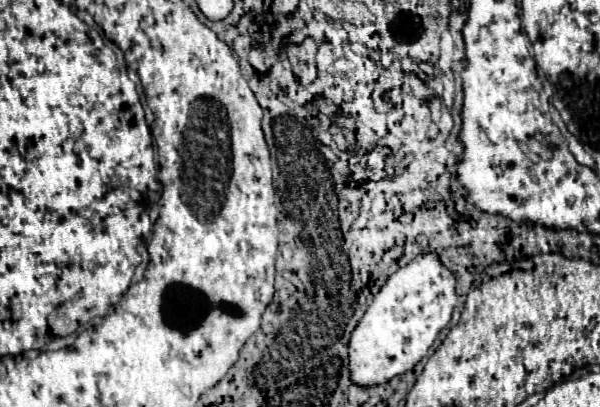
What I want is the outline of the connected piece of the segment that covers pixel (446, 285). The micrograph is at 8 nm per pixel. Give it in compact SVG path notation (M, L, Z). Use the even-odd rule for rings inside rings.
M425 252L419 254L413 262L399 268L387 284L379 290L373 304L367 308L365 316L357 324L357 328L351 334L349 342L349 368L355 384L383 384L385 380L391 380L393 376L405 374L411 370L429 350L429 346L435 342L437 334L443 330L443 326L449 324L453 308L457 306L457 282L455 274L439 260L437 252Z

